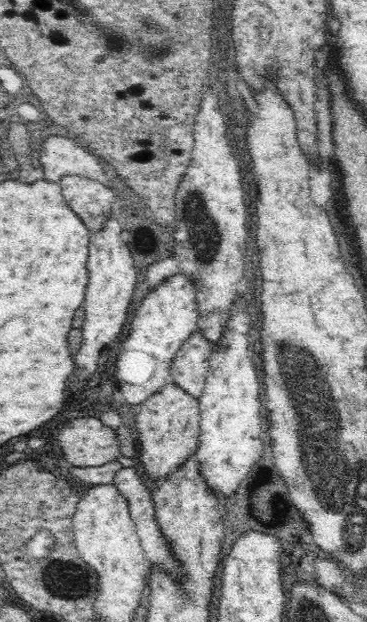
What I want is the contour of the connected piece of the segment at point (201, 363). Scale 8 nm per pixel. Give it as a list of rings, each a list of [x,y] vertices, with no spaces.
[[[194,331],[175,354],[171,364],[171,382],[182,387],[186,393],[199,400],[209,371],[212,354],[211,342],[204,338],[202,331]]]

